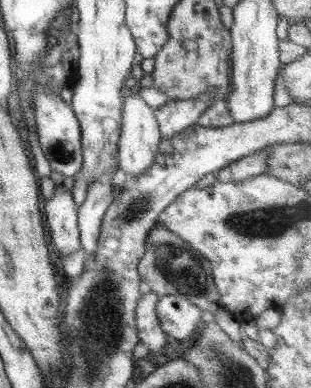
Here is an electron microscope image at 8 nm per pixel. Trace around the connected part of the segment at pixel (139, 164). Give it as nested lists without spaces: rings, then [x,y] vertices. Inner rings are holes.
[[[136,79],[137,85],[134,88],[130,88],[130,96],[124,99],[122,103],[120,137],[118,137],[118,141],[116,143],[118,158],[117,169],[122,169],[122,171],[124,171],[125,178],[127,180],[138,178],[141,174],[145,173],[150,163],[154,161],[154,157],[158,151],[157,145],[161,140],[161,135],[153,115],[153,110],[150,107],[147,107],[139,97],[139,90],[141,88],[138,85],[138,80],[139,79]]]

